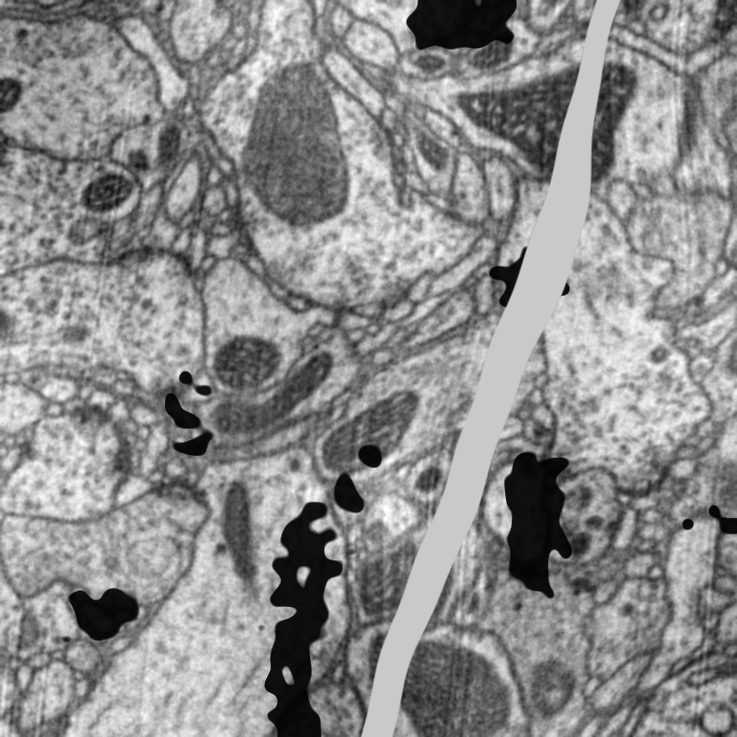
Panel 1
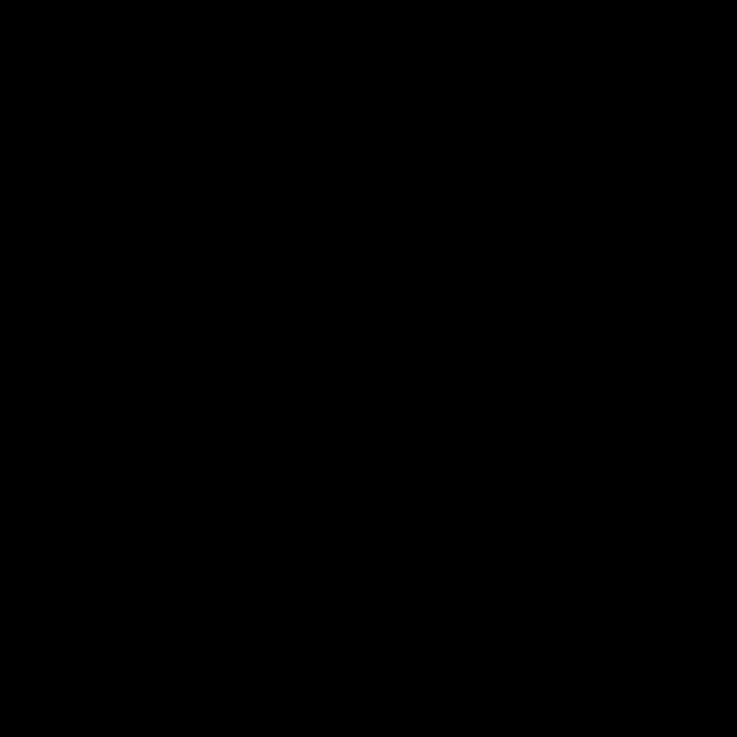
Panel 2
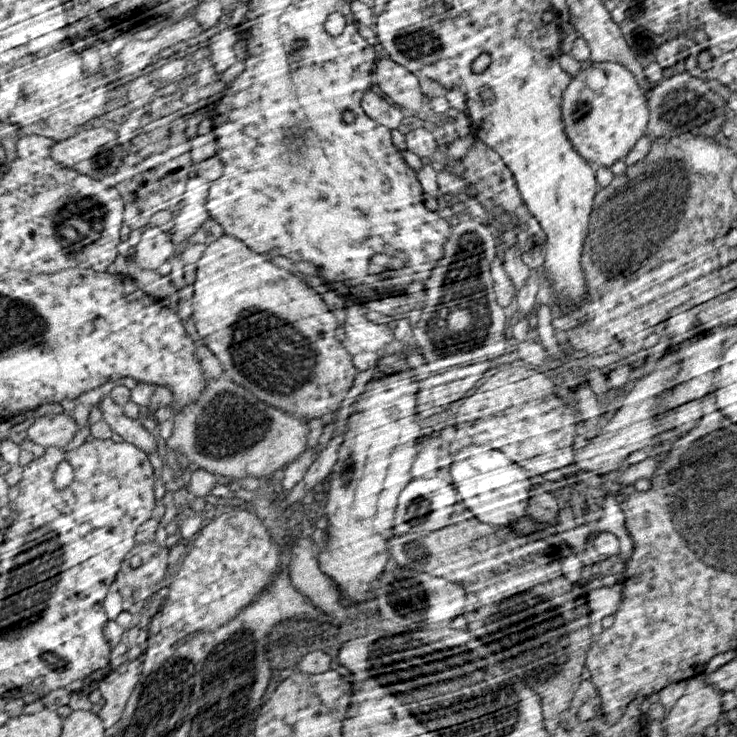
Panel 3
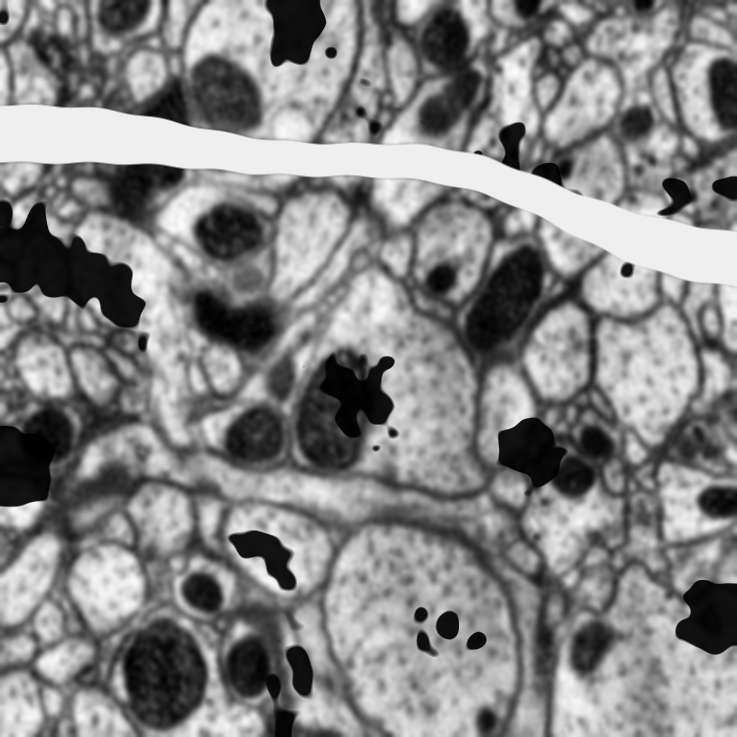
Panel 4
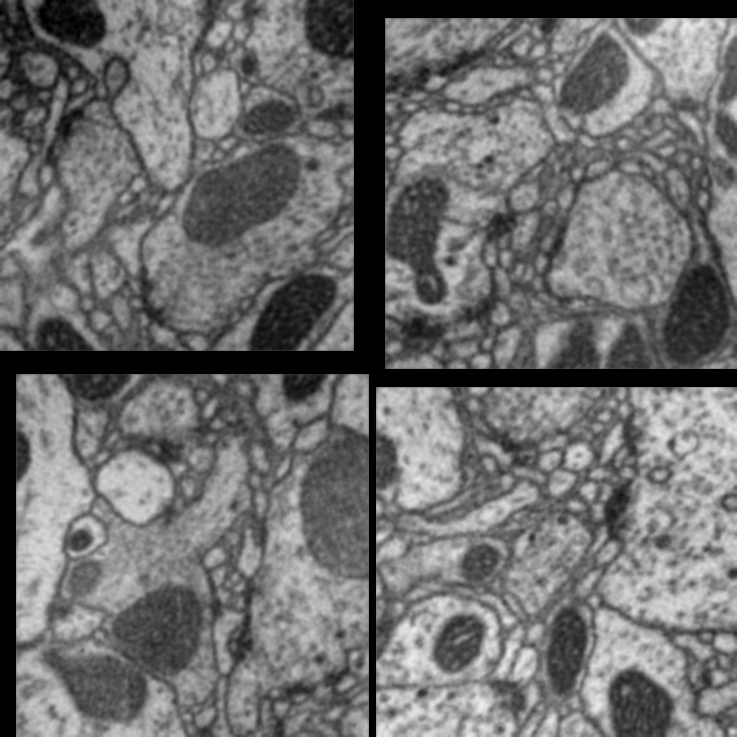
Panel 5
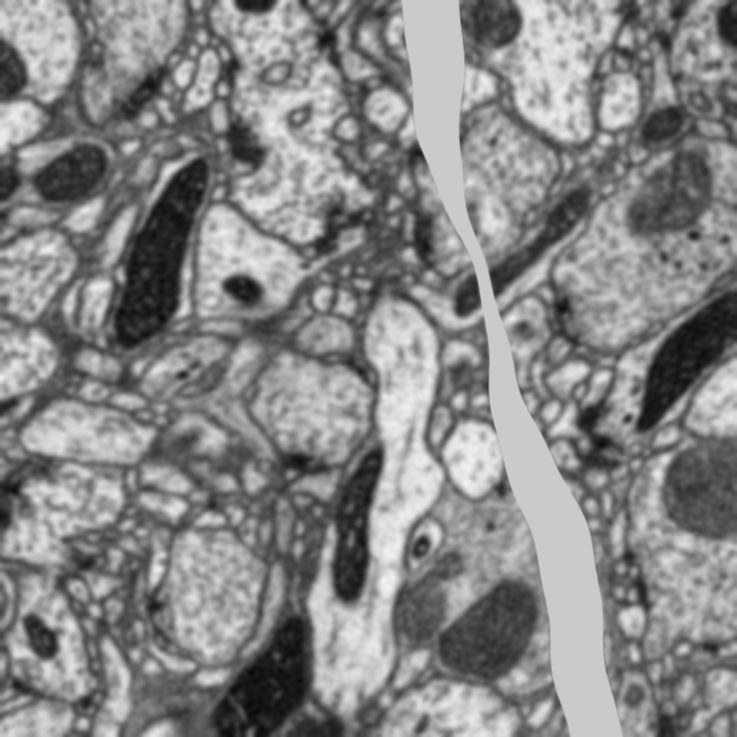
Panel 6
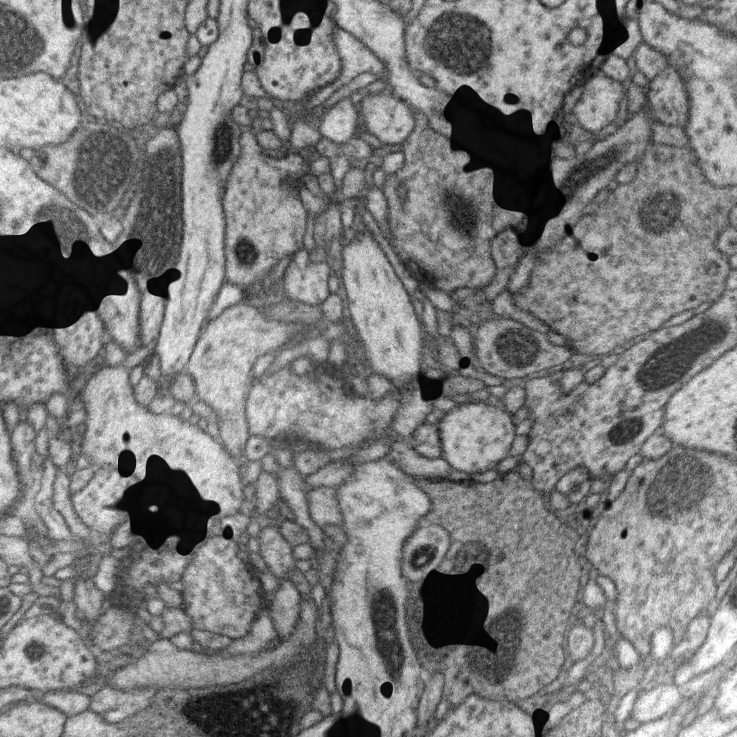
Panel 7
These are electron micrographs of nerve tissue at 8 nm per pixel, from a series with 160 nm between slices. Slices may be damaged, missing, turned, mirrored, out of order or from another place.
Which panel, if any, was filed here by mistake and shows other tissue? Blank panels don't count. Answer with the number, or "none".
4

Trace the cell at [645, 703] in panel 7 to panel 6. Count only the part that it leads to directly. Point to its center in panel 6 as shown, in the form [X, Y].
[721, 689]

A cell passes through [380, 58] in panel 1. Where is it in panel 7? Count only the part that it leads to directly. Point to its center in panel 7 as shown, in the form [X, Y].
[389, 120]

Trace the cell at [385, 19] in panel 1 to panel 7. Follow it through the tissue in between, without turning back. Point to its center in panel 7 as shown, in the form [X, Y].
[496, 47]

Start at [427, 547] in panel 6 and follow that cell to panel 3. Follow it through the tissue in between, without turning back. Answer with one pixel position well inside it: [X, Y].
[423, 505]

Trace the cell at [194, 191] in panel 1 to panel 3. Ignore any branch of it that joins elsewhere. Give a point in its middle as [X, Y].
[153, 250]

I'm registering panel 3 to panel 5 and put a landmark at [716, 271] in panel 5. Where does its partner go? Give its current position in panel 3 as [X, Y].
[308, 604]

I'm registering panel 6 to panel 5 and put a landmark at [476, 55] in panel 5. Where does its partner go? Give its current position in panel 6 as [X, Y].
[30, 403]

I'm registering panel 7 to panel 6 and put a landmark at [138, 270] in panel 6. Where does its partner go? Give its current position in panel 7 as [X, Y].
[187, 252]

